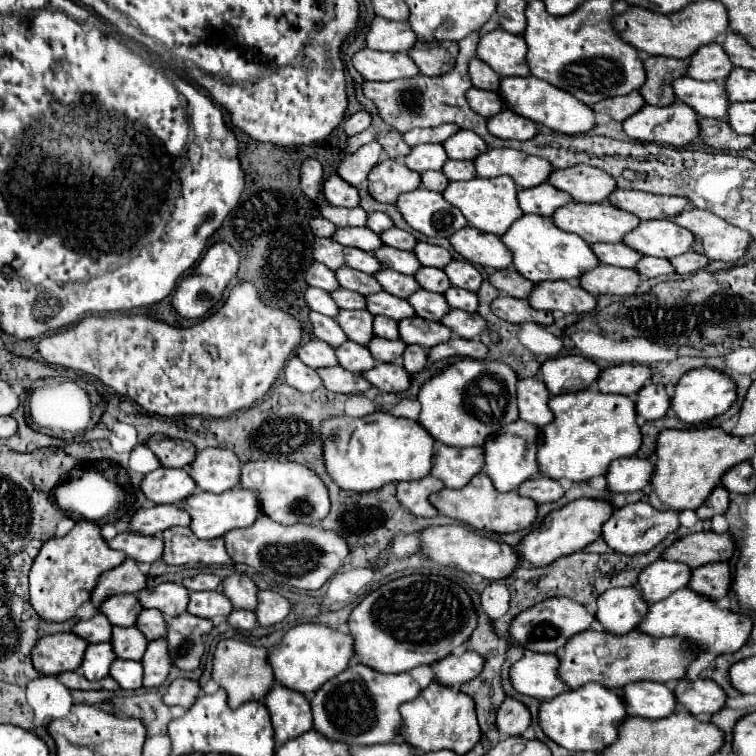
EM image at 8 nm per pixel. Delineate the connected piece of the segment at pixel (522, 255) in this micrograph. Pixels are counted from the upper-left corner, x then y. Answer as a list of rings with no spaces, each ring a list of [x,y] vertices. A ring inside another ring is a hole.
[[[524,214],[520,220],[514,222],[514,226],[502,236],[502,242],[510,248],[514,256],[514,268],[532,282],[544,282],[544,280],[572,280],[584,276],[588,270],[596,268],[600,260],[592,254],[592,248],[588,242],[584,242],[580,236],[560,230],[550,218],[546,216],[532,216]]]

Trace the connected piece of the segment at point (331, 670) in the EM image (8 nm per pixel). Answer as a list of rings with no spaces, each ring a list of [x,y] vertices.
[[[300,624],[290,628],[282,642],[268,652],[268,664],[272,666],[274,680],[280,686],[310,696],[322,684],[348,668],[348,662],[354,656],[352,652],[354,648],[350,634],[342,634],[324,624]]]

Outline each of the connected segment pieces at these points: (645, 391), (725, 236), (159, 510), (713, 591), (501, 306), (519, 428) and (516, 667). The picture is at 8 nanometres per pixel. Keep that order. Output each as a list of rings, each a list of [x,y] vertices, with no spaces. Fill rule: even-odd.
[[[648,384],[636,394],[636,414],[642,420],[658,420],[670,408],[670,396],[664,386]]]
[[[700,208],[684,210],[674,220],[676,224],[694,232],[696,236],[694,250],[698,252],[700,248],[700,252],[706,254],[710,260],[724,260],[724,262],[740,260],[752,242],[752,236],[746,230],[722,222],[720,216]]]
[[[176,504],[150,506],[134,512],[134,516],[130,518],[130,530],[154,536],[172,526],[188,526],[188,522],[190,516],[184,510],[180,510]]]
[[[714,562],[692,570],[692,578],[688,582],[690,590],[712,602],[722,600],[728,594],[728,586],[730,586],[730,568],[726,562]]]
[[[498,296],[492,302],[492,310],[496,316],[514,322],[514,324],[524,324],[524,322],[536,322],[536,324],[544,324],[550,326],[554,322],[552,312],[540,312],[534,310],[528,300],[520,300],[520,298],[512,298],[512,296]]]
[[[516,420],[508,428],[500,430],[492,438],[486,438],[484,442],[484,468],[482,472],[492,480],[494,488],[498,492],[510,492],[516,490],[524,480],[528,480],[532,474],[538,472],[536,464],[536,444],[538,444],[538,428]],[[510,428],[510,430],[508,430]]]
[[[526,654],[510,668],[510,682],[518,694],[538,700],[550,700],[568,686],[556,676],[556,654]]]

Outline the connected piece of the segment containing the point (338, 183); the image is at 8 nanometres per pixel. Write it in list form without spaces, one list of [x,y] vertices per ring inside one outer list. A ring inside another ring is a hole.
[[[332,174],[332,176],[324,182],[322,192],[324,192],[326,200],[328,200],[332,206],[352,208],[352,206],[358,206],[358,202],[360,202],[358,188],[356,188],[356,186],[348,186],[348,182],[344,182],[338,174]]]

